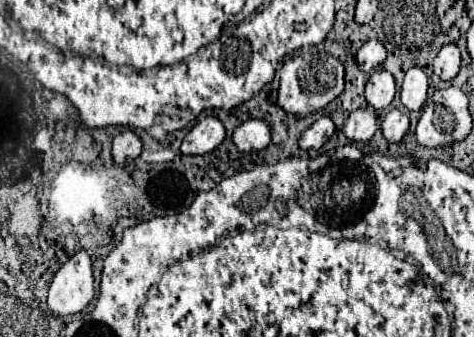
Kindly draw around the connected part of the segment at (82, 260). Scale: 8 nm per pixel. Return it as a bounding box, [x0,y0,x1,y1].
[48,251,94,317]

